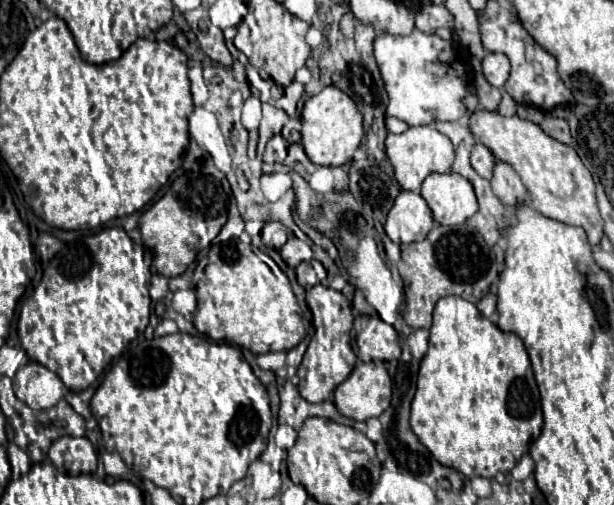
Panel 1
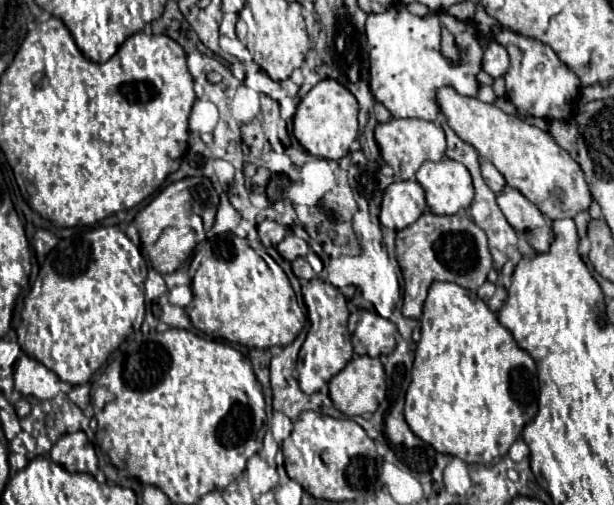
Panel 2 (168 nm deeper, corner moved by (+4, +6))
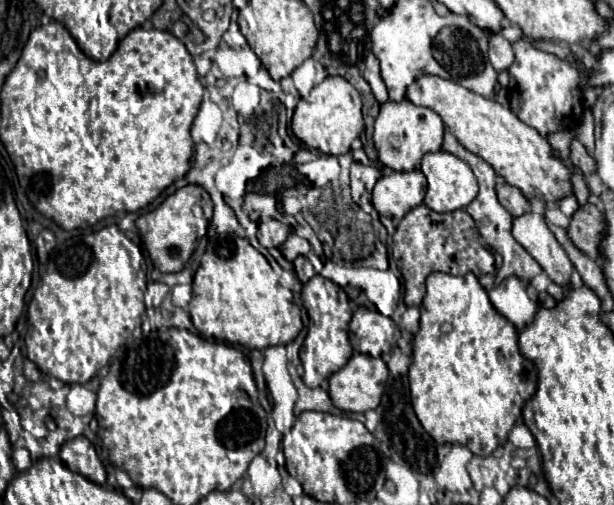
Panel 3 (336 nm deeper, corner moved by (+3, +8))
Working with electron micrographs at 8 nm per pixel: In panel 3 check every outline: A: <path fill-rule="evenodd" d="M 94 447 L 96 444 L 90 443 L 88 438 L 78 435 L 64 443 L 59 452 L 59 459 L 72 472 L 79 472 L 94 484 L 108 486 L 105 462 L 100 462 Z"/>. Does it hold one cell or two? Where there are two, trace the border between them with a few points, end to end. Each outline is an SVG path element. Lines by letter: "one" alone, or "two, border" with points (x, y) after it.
A: one

